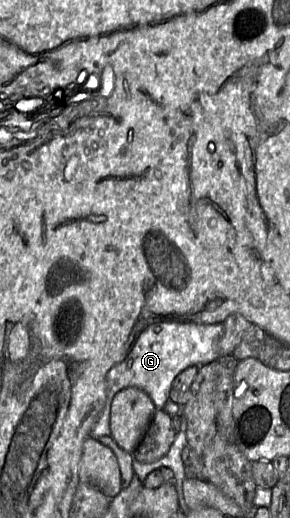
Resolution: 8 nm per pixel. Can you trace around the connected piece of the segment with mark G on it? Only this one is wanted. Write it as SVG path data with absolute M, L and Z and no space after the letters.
M163 321L148 325L138 335L134 345L123 360L115 364L106 375L107 398L101 415L95 423L90 437L98 440L110 436L110 415L114 396L121 390L137 387L144 390L157 409L163 409L169 398L174 378L190 366L201 366L217 360L221 355L219 340L223 334L223 323L202 324L191 321Z

